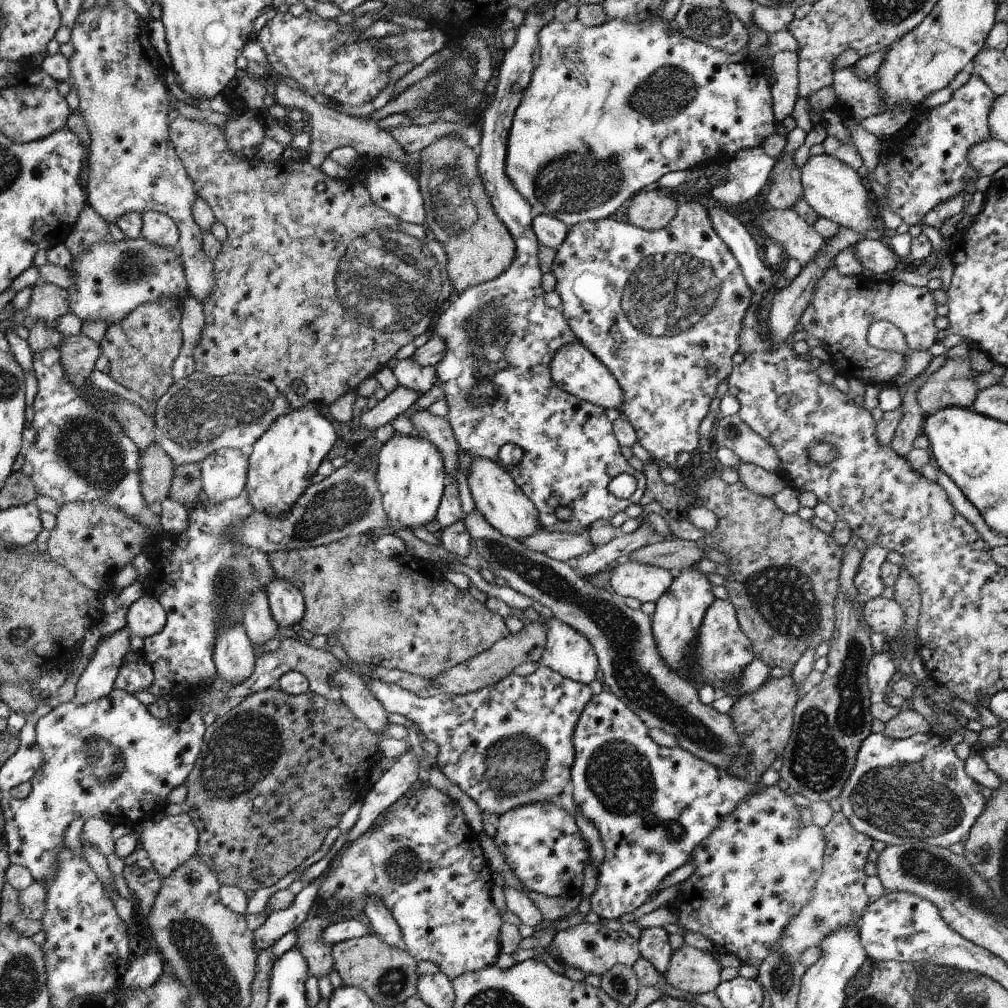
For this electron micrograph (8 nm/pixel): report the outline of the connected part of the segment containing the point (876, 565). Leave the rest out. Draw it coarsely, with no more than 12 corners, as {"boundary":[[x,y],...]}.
{"boundary":[[868,546],[854,586],[876,598],[886,588],[880,569],[888,550]]}

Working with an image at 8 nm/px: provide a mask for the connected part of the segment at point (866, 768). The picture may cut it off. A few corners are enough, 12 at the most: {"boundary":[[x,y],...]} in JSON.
{"boundary":[[870,733],[838,798],[887,845],[966,841],[986,799],[950,739]]}

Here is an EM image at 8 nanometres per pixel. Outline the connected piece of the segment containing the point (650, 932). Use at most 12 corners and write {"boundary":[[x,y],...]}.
{"boundary":[[662,927],[641,930],[641,956],[665,976],[673,953]]}

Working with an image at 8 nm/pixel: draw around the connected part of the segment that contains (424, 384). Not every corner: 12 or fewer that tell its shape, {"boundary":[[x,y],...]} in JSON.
{"boundary":[[410,357],[393,372],[399,385],[421,396],[438,379],[435,366],[420,366]]}

